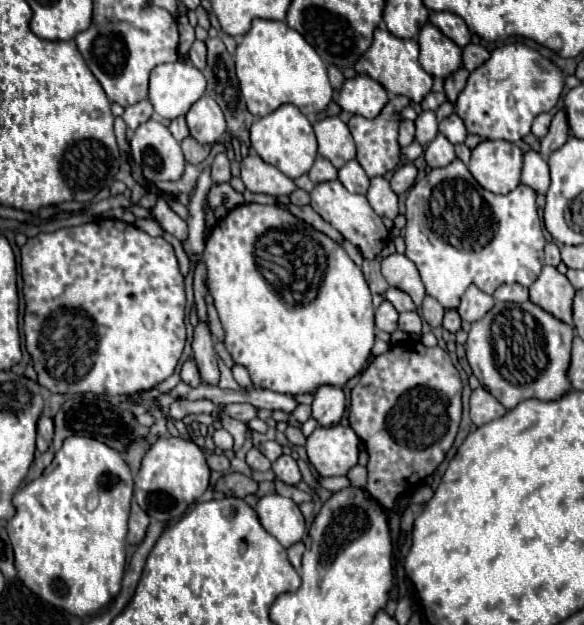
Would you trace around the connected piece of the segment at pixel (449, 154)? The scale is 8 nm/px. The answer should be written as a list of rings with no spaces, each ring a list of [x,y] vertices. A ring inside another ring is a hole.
[[[436,134],[436,138],[426,146],[424,158],[430,168],[444,168],[456,158],[454,146],[442,134]]]

